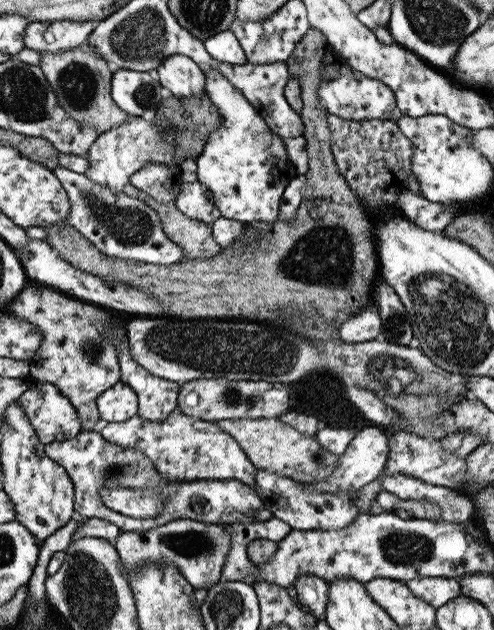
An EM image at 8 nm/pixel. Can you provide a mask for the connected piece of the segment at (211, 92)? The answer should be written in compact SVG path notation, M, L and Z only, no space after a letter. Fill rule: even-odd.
M212 68L212 70L205 72L205 74L205 94L207 94L207 96L212 100L212 103L220 110L222 124L215 132L210 134L210 137L204 146L203 152L195 158L197 162L197 181L201 183L201 185L209 188L209 191L213 193L214 206L219 210L220 217L238 220L241 223L252 223L253 221L273 223L275 222L277 216L279 216L279 210L281 210L281 200L283 200L283 194L285 194L285 187L287 187L287 184L290 184L291 180L299 176L299 173L297 173L297 170L291 165L290 160L287 158L285 145L282 144L284 139L281 139L279 135L272 132L272 130L267 126L265 117L261 116L255 108L253 108L250 101L244 97L244 94L241 94L241 91L237 90L236 86L234 86L232 82L229 82L218 70L216 70L216 68Z

